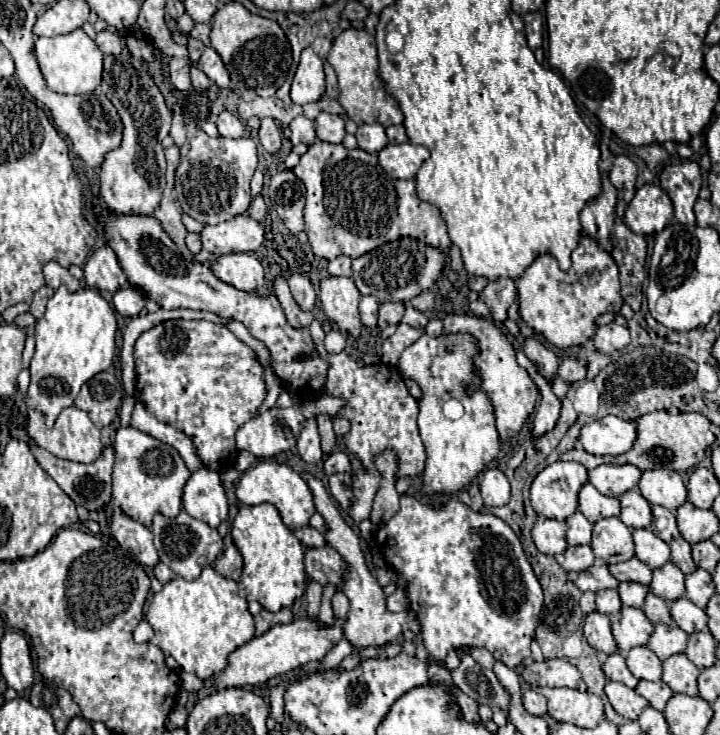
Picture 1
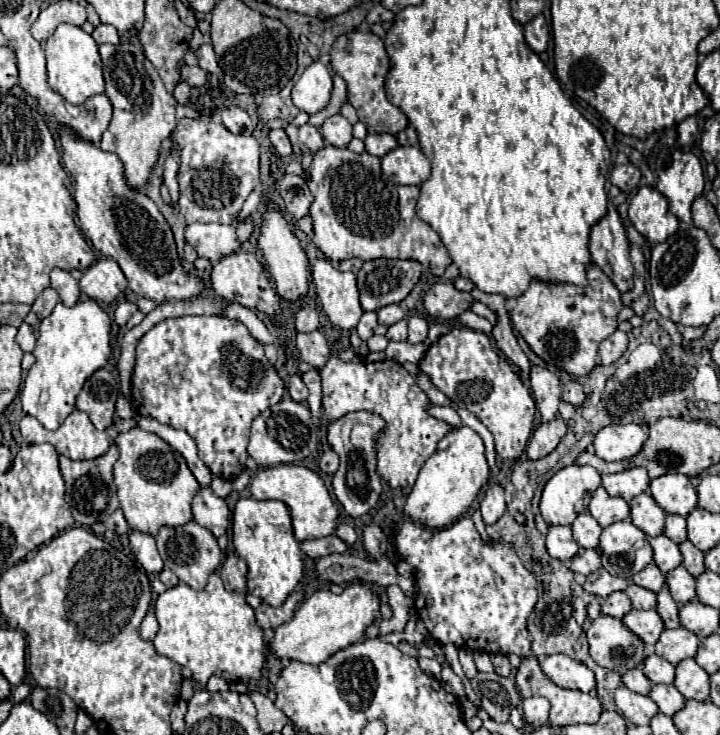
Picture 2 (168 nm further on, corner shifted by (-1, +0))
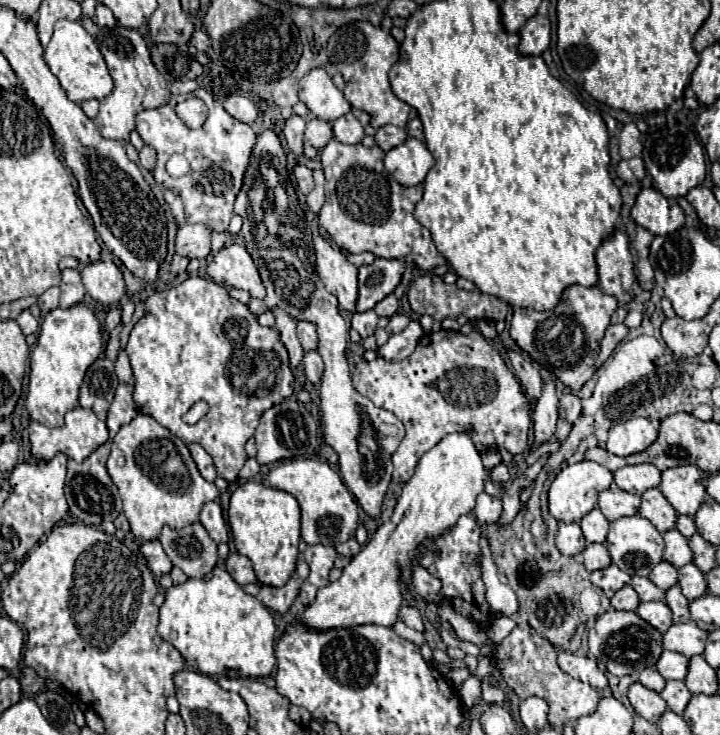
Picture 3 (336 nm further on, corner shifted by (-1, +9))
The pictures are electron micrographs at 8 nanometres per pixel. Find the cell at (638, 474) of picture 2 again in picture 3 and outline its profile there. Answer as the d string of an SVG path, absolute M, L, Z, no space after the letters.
M649 463L627 465L617 469L613 475L615 475L615 485L619 489L635 495L643 495L647 489L653 489L661 483L661 471Z

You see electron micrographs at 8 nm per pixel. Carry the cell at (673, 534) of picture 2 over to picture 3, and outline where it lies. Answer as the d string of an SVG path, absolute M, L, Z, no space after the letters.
M679 515L679 519L677 519L677 531L679 531L683 537L691 539L691 537L697 533L695 521L693 521L691 517L687 517L687 515Z

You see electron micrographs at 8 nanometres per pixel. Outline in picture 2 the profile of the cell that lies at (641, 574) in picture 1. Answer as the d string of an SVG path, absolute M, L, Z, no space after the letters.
M649 564L641 572L633 574L631 576L631 582L637 584L637 586L647 588L651 592L657 592L657 590L661 590L665 586L665 574L655 564Z

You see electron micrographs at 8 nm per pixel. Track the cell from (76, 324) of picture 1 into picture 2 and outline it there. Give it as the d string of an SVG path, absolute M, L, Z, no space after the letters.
M81 296L75 306L59 302L51 316L41 320L37 346L33 350L35 364L31 366L21 390L23 412L35 416L47 430L57 430L73 412L75 398L85 380L103 368L111 356L111 318L97 300Z

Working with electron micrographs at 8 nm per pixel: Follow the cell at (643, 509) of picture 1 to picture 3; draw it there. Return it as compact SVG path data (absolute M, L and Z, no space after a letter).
M649 489L643 493L639 515L649 519L661 533L673 529L677 523L677 511L669 505L659 489Z

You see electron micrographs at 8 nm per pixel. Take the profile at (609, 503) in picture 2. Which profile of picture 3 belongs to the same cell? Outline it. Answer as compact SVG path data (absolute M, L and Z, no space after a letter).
M611 487L599 495L599 509L609 521L615 521L627 515L637 515L639 505L641 505L639 495L621 491L617 487Z

